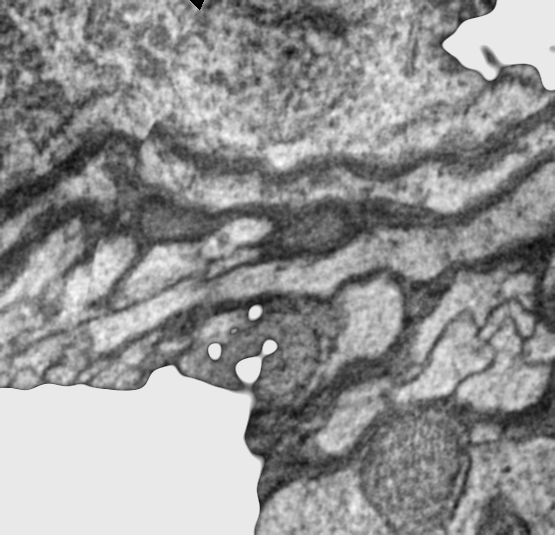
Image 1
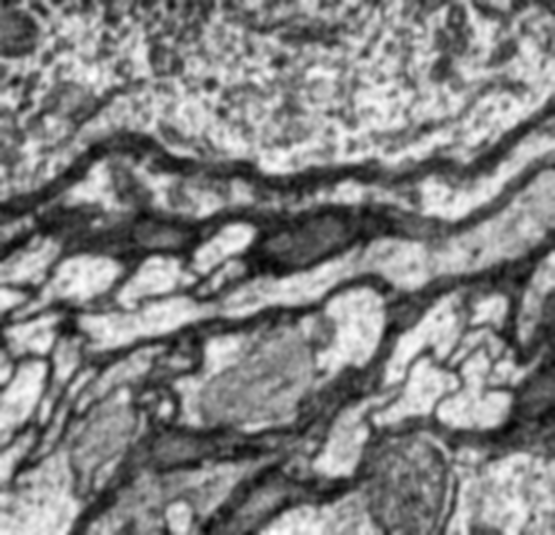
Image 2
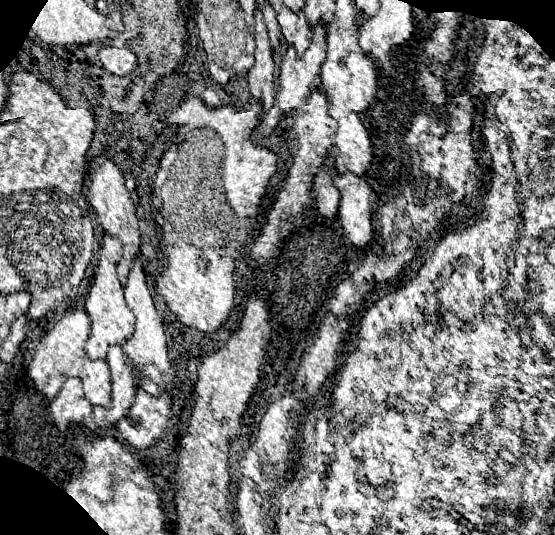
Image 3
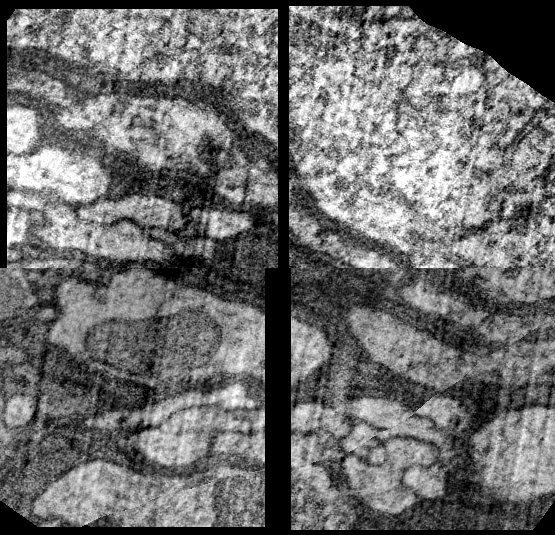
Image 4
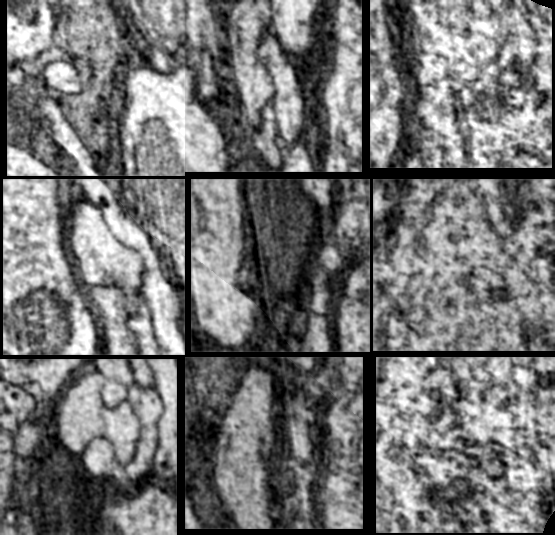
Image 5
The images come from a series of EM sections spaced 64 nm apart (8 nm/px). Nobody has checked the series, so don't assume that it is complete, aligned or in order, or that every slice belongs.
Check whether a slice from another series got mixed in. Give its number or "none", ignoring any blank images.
none

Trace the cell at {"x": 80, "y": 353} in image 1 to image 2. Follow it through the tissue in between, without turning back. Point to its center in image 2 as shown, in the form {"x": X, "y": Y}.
{"x": 68, "y": 356}

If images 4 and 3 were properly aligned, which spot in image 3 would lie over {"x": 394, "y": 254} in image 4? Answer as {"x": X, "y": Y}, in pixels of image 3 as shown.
{"x": 325, "y": 391}

